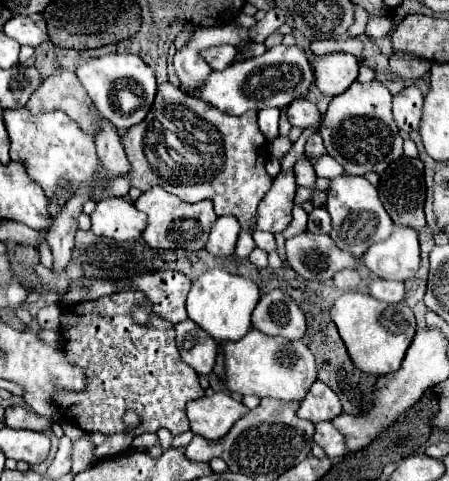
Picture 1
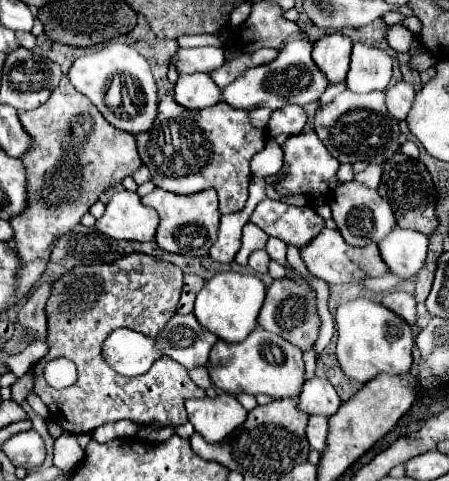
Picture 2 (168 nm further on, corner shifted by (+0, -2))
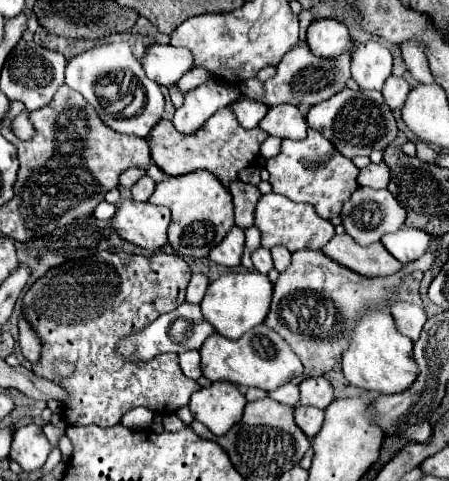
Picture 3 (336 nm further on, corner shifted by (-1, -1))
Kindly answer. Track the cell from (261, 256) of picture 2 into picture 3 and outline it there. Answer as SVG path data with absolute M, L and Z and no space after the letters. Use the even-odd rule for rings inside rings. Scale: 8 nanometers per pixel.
M259 247L259 249L251 255L251 259L253 259L253 265L255 265L255 269L257 269L259 273L269 273L269 271L273 269L271 253L269 253L267 249L263 249L263 247Z

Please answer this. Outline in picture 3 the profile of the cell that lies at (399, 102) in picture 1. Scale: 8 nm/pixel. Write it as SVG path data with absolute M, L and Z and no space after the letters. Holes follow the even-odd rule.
M391 75L385 85L383 85L383 97L385 97L385 103L391 107L391 109L401 109L407 95L409 95L409 85L403 77L395 77Z

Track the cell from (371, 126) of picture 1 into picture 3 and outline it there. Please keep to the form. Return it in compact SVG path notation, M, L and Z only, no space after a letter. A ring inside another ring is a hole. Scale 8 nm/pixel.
M343 89L325 103L313 105L305 119L309 127L317 129L325 139L329 139L337 147L337 151L341 151L349 159L365 155L365 147L383 151L397 137L395 117L389 105L385 105L381 91Z

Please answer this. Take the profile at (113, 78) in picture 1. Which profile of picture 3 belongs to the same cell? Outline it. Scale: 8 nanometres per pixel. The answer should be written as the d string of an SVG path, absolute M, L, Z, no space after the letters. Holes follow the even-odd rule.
M109 43L75 55L65 69L65 83L79 91L97 111L99 119L123 135L147 137L163 115L163 93L157 83L147 79L139 59L133 57L127 43Z

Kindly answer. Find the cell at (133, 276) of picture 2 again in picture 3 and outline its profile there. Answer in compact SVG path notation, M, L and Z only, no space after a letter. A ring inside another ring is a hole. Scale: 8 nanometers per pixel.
M101 251L87 259L67 261L49 269L37 279L23 297L23 317L29 321L41 341L41 357L33 363L33 373L45 379L61 383L69 391L69 403L65 403L63 415L67 425L99 425L113 427L121 417L135 409L147 407L157 413L173 413L189 403L189 397L199 391L199 385L185 377L175 353L161 353L151 361L127 361L117 353L117 343L131 333L149 327L159 315L173 311L185 301L185 289L191 279L191 267L179 255L155 253L151 257ZM55 361L69 361L75 367L71 377L55 373Z

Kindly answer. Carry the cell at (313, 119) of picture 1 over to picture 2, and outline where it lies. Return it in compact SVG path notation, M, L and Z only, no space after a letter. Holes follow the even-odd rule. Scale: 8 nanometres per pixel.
M288 104L272 114L272 120L268 124L268 134L278 136L278 134L300 134L302 128L306 126L306 112L302 106Z

